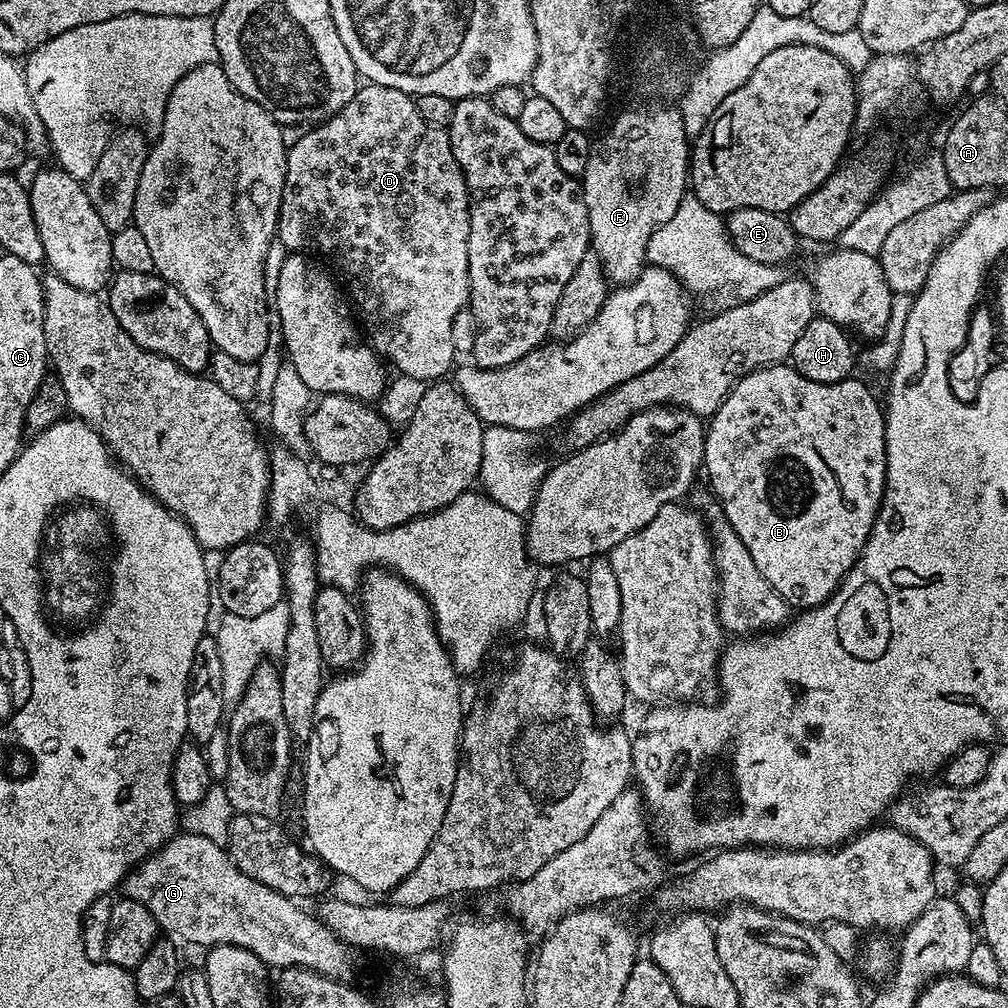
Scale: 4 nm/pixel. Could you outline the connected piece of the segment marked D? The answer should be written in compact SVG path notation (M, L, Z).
M365 83L357 87L354 98L350 98L350 102L346 102L346 106L338 110L338 114L309 127L305 132L308 132L305 136L298 137L294 142L291 141L288 150L286 182L280 203L279 243L284 243L288 247L287 251L292 254L303 253L308 250L304 248L312 248L315 244L320 247L321 254L344 275L345 282L352 287L350 300L355 311L357 308L361 318L364 319L362 328L366 333L367 343L376 351L377 356L383 358L389 365L392 363L399 375L427 382L447 377L454 368L452 356L457 355L454 342L450 338L450 326L454 316L464 310L468 304L468 243L470 242L468 187L462 170L454 158L454 150L450 146L447 131L435 128L433 124L427 124L422 114L418 114L415 99L407 92L394 90L390 86Z

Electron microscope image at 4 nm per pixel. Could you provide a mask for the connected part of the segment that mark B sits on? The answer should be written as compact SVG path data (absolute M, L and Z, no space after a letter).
M791 363L772 364L768 368L759 368L750 374L746 374L739 382L732 387L730 394L722 402L722 406L718 406L718 410L707 421L706 431L704 433L704 463L703 471L708 471L708 480L712 483L711 491L714 493L715 499L720 501L720 509L724 511L724 516L730 522L730 526L734 526L734 530L738 534L738 538L742 538L742 542L746 545L746 550L750 550L750 558L754 558L754 566L758 566L758 570L762 570L762 578L766 578L766 582L770 582L770 586L774 586L774 590L778 590L778 594L782 594L782 598L788 601L789 605L796 610L807 610L816 608L819 604L825 604L840 587L844 576L856 564L857 558L860 557L860 551L866 546L870 530L876 521L876 515L880 509L880 503L884 497L884 483L886 482L886 430L884 429L884 408L876 401L876 396L857 378L849 378L838 382L837 384L827 384L826 382L810 382L810 378L806 378L792 367Z

